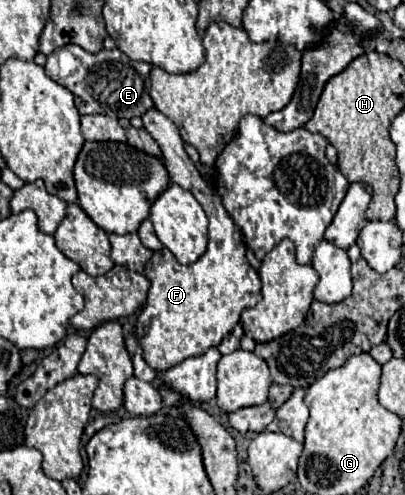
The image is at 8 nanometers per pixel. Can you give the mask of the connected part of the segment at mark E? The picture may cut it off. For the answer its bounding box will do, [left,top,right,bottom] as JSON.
[44,44,154,120]

